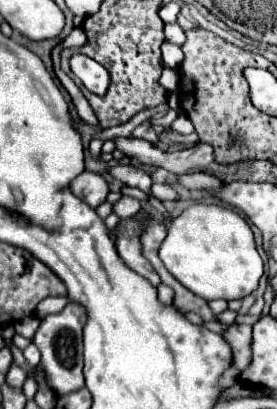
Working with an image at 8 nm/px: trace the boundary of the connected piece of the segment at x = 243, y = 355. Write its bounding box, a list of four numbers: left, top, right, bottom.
[224,325,252,371]

